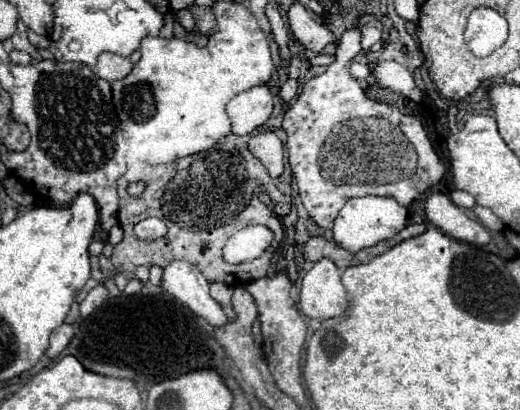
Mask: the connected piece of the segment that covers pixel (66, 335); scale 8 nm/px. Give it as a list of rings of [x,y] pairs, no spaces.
[[[62,324],[60,328],[56,328],[50,336],[50,346],[48,346],[48,356],[50,358],[56,358],[62,354],[62,350],[68,346],[68,342],[72,340],[72,334],[74,334],[74,328],[70,324]]]

